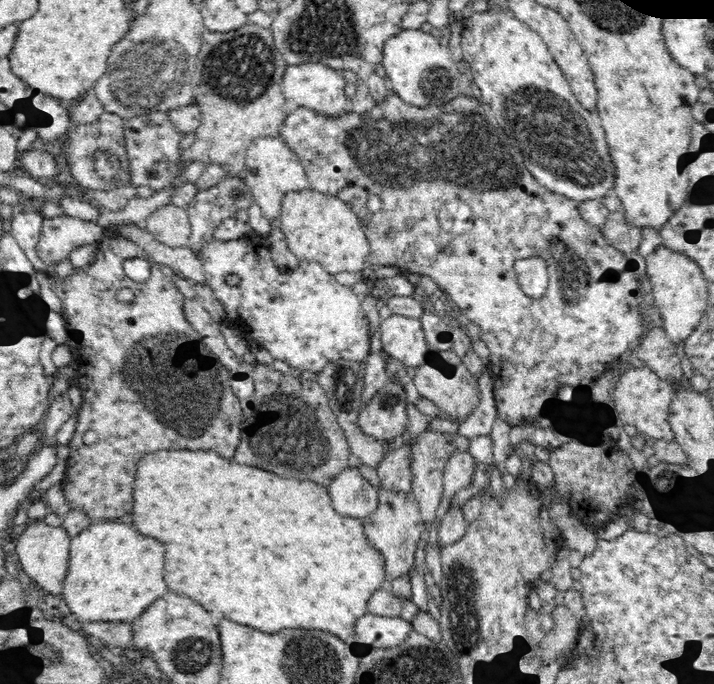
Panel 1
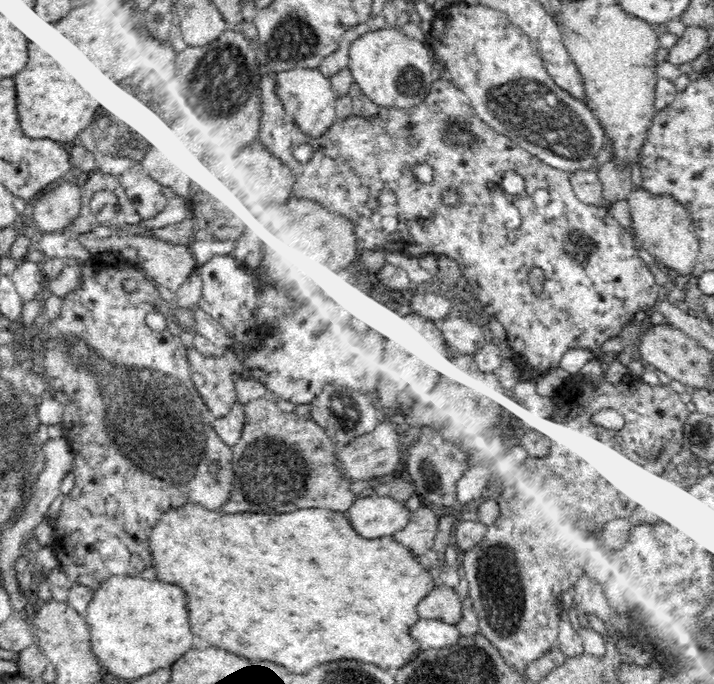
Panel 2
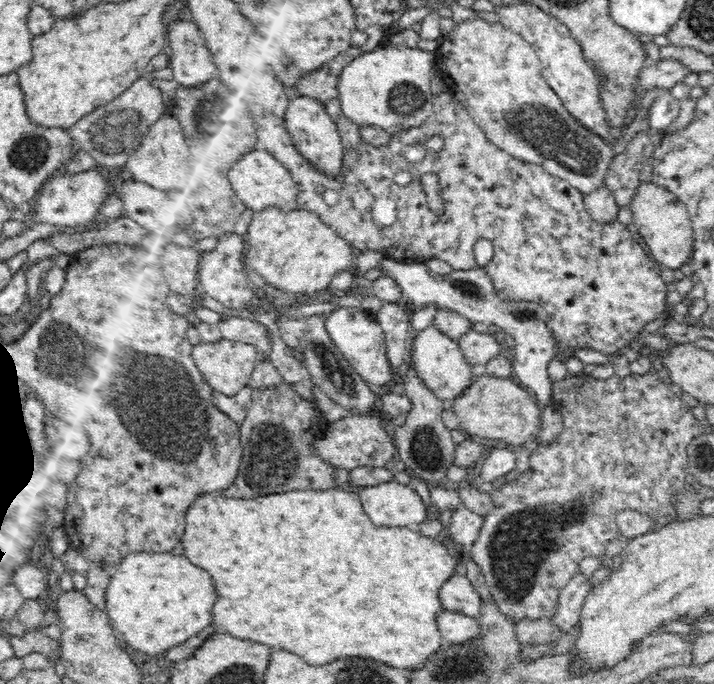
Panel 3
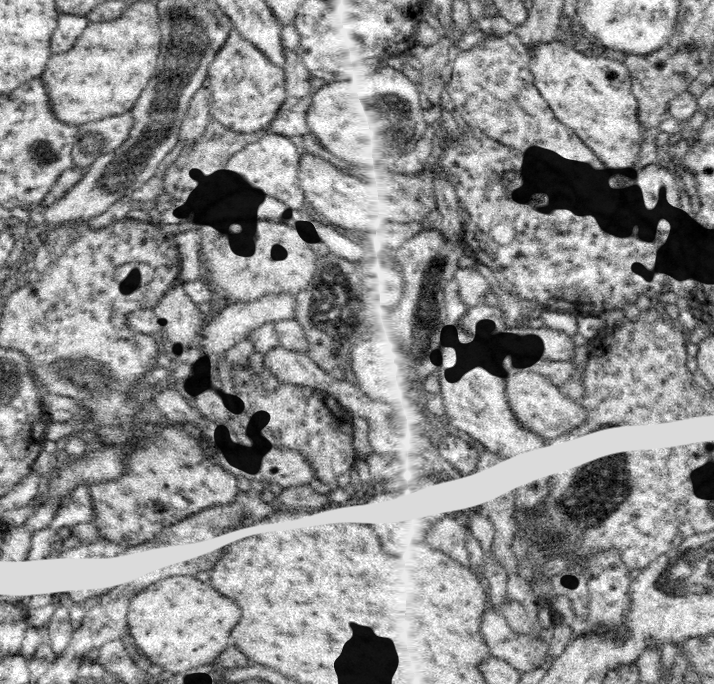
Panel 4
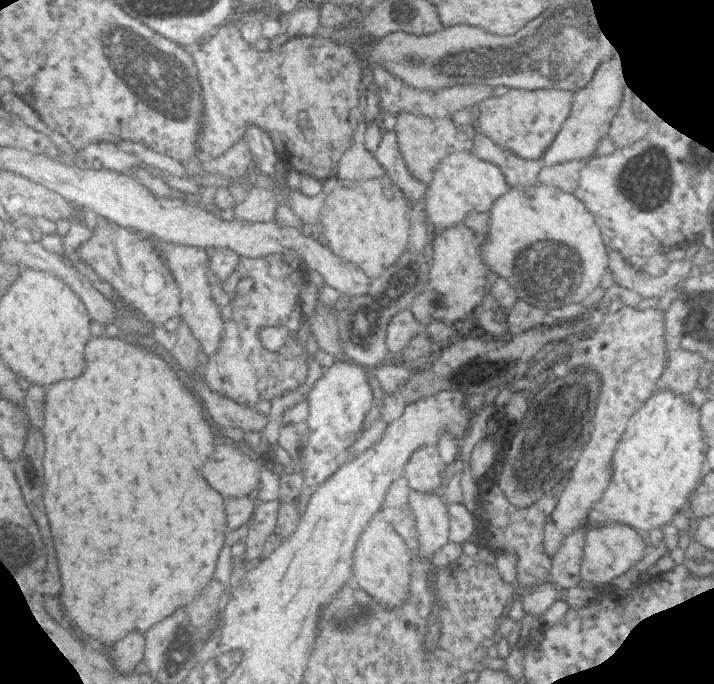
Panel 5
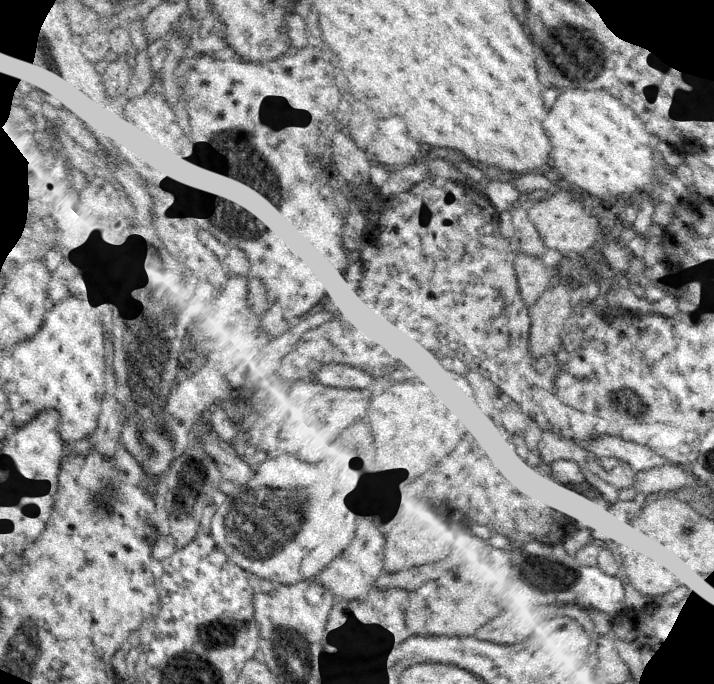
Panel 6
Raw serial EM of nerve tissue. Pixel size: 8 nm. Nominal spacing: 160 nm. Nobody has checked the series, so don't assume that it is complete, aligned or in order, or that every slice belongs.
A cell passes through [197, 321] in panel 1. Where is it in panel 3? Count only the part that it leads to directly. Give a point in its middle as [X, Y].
[227, 366]

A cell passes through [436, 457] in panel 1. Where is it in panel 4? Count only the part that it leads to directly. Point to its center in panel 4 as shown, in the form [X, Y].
[429, 261]

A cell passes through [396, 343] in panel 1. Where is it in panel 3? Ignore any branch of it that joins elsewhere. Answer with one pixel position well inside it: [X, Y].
[438, 360]

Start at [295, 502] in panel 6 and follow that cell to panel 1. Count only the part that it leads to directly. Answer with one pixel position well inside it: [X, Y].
[423, 71]

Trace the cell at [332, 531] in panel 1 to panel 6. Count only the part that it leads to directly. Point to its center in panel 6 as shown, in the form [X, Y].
[425, 28]

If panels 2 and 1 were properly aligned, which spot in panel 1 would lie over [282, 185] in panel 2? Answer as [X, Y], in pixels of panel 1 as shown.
[298, 182]

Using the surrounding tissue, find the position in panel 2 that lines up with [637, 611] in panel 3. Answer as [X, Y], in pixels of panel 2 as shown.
[627, 638]

